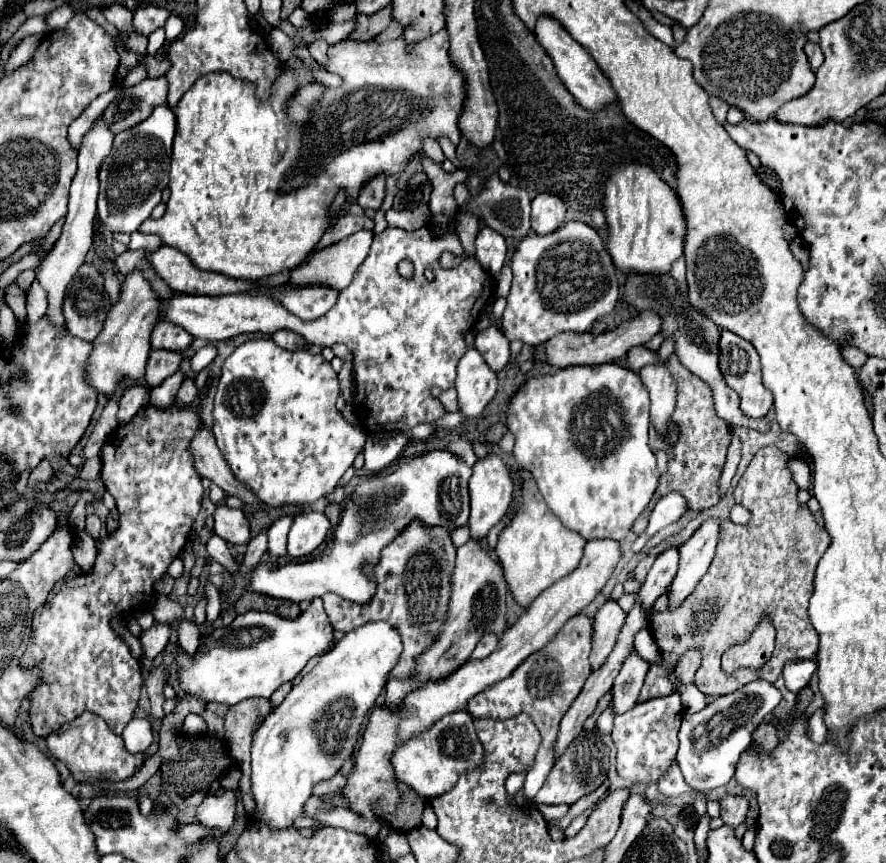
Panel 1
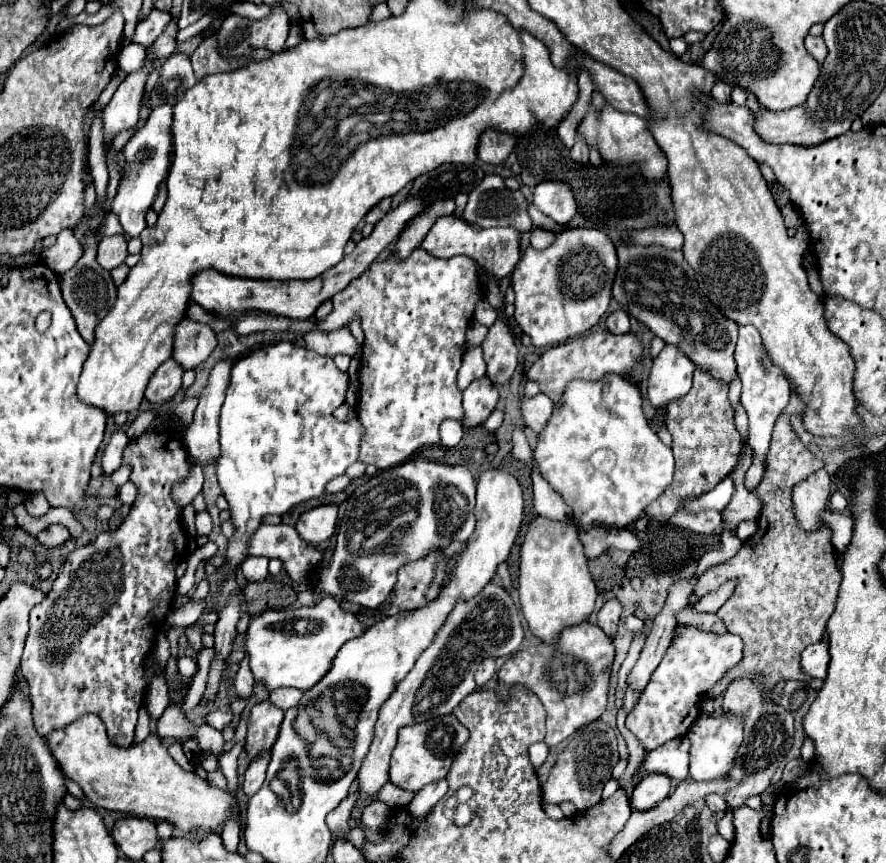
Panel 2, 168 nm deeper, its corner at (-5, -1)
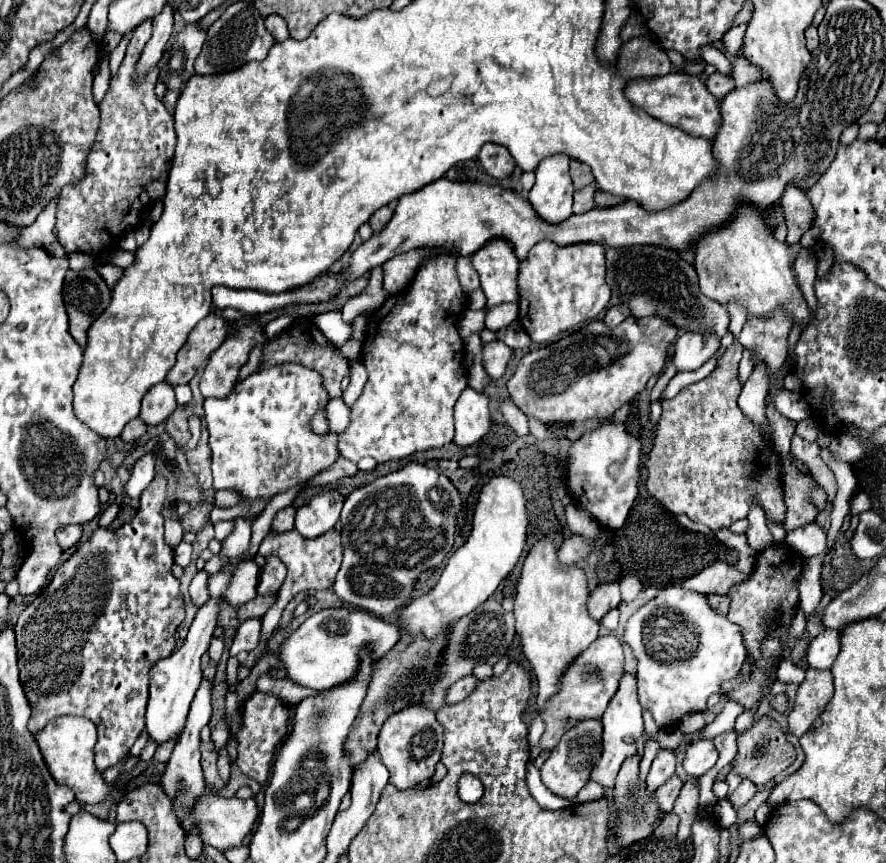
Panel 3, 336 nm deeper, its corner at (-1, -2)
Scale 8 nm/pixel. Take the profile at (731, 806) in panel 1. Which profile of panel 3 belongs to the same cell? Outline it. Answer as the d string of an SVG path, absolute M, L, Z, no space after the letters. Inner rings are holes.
M777 720L755 722L745 734L737 736L737 746L739 746L739 752L733 760L733 768L741 774L741 778L749 778L757 786L773 780L777 774L781 774L785 768L789 768L797 758L795 748L789 744L785 734L779 730Z

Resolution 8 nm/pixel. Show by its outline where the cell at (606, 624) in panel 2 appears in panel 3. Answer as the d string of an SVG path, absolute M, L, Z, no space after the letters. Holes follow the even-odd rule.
M607 582L607 584L599 584L595 586L595 590L591 590L589 600L587 600L587 608L591 618L603 618L609 610L617 608L621 602L621 594L619 594L619 584L617 582Z

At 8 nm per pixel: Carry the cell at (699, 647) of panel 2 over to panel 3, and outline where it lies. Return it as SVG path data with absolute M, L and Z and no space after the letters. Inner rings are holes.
M669 586L661 590L655 598L643 604L625 626L625 642L631 646L633 656L637 658L637 684L639 684L639 702L647 708L657 720L659 728L675 726L681 716L689 712L705 712L707 698L721 690L725 680L737 676L747 650L743 644L743 632L737 624L729 622L725 616L717 614L709 606L707 594L687 590L681 586Z

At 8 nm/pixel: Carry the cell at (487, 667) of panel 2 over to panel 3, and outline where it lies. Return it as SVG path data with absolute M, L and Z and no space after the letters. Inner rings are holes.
M465 676L465 678L459 678L449 690L447 690L447 696L445 696L445 704L459 704L461 700L465 700L473 688L477 686L477 678L475 676Z

